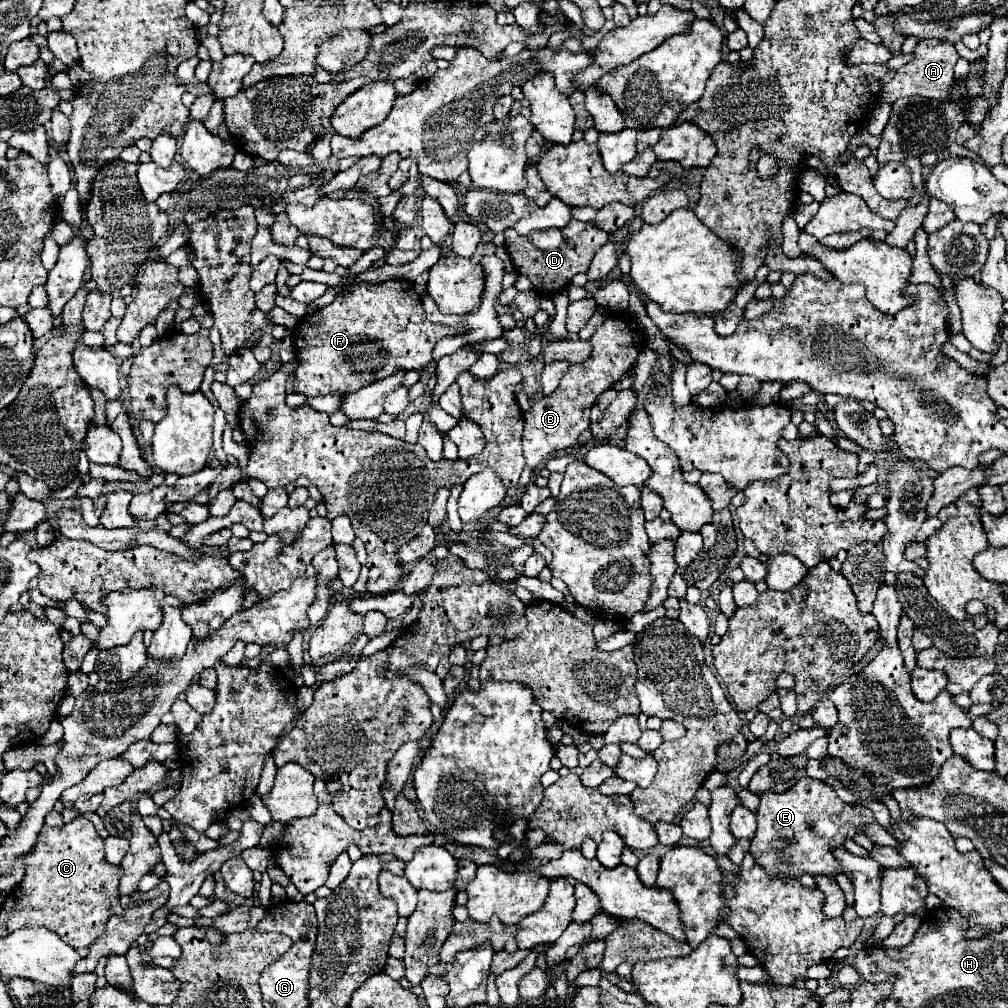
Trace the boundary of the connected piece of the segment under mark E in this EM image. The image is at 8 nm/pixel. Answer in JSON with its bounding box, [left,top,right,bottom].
[750,776,874,880]

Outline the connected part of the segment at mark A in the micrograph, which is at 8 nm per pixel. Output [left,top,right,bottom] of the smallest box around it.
[878,40,956,102]

